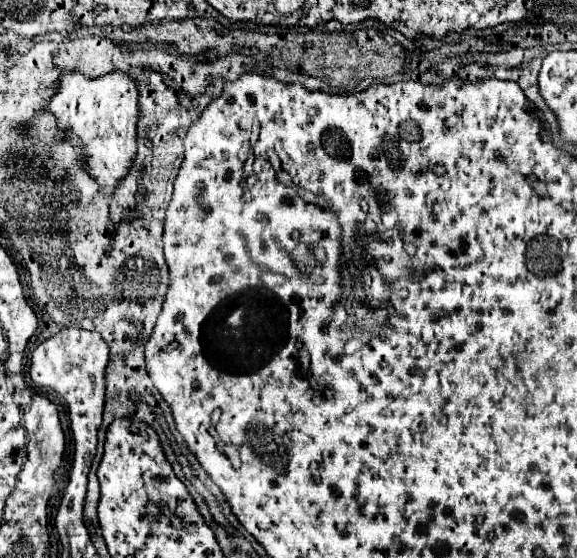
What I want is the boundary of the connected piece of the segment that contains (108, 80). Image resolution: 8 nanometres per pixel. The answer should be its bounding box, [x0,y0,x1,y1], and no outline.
[48,73,138,193]

